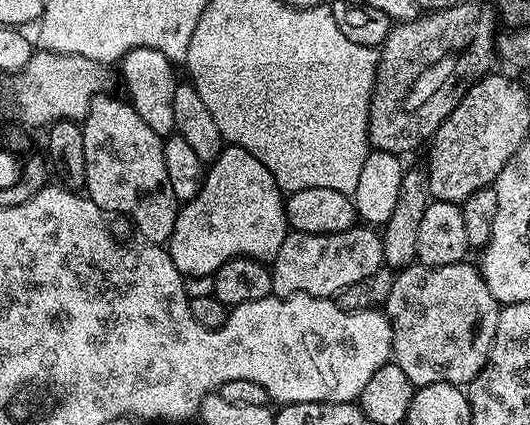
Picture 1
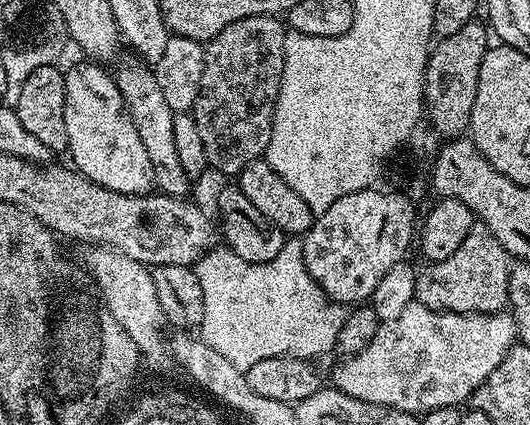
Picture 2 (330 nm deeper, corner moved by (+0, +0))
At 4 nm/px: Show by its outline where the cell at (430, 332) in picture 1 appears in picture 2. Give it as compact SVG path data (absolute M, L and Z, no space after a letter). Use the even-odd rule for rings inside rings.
M473 222L470 234L458 250L445 260L423 265L416 274L415 303L425 304L439 312L504 312L508 302L508 269L510 257L502 242L490 234L490 226Z

